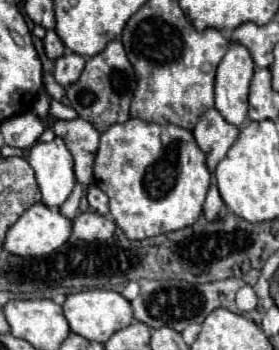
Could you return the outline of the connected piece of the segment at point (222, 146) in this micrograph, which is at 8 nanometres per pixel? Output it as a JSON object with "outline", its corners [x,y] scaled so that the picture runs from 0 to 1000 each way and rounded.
{"outline":[[[753,311],[724,329],[710,357],[695,363],[695,397],[710,420],[746,443],[738,449],[746,489],[774,483],[781,460],[810,443],[846,391],[853,391],[853,363],[824,357],[774,311]]]}

